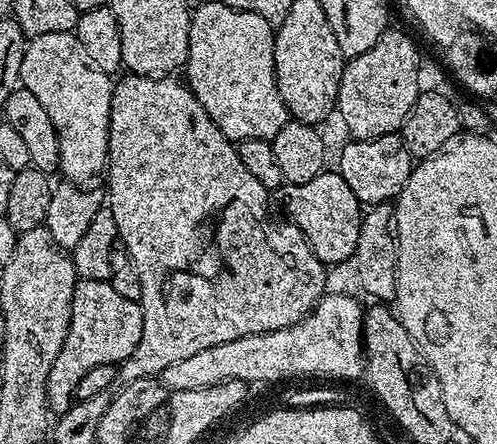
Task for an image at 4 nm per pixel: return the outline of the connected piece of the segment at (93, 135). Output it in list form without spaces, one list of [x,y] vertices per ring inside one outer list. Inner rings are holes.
[[[73,32],[29,38],[18,75],[21,88],[40,99],[52,127],[56,127],[61,176],[80,186],[90,183],[86,181],[93,177],[101,178],[110,155],[110,104],[114,94],[111,78],[90,64]]]

